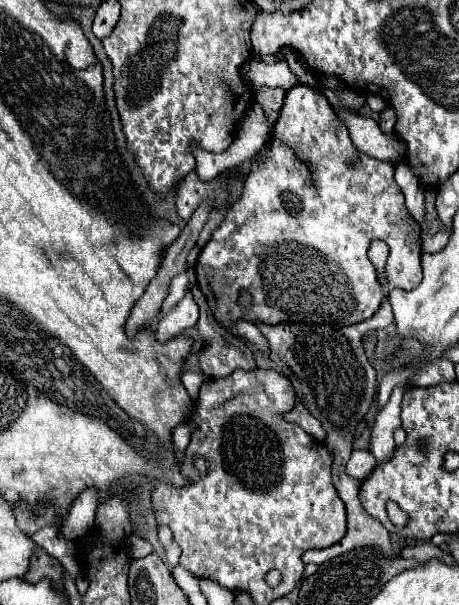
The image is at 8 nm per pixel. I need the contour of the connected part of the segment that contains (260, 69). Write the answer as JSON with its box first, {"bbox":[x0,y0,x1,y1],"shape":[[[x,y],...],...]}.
{"bbox":[244,60,298,90],"shape":[[[252,60],[244,68],[244,76],[254,90],[260,90],[260,86],[280,86],[288,90],[290,86],[298,84],[298,78],[294,76],[294,72],[290,72],[290,66],[286,62],[264,64],[264,62]]]}

